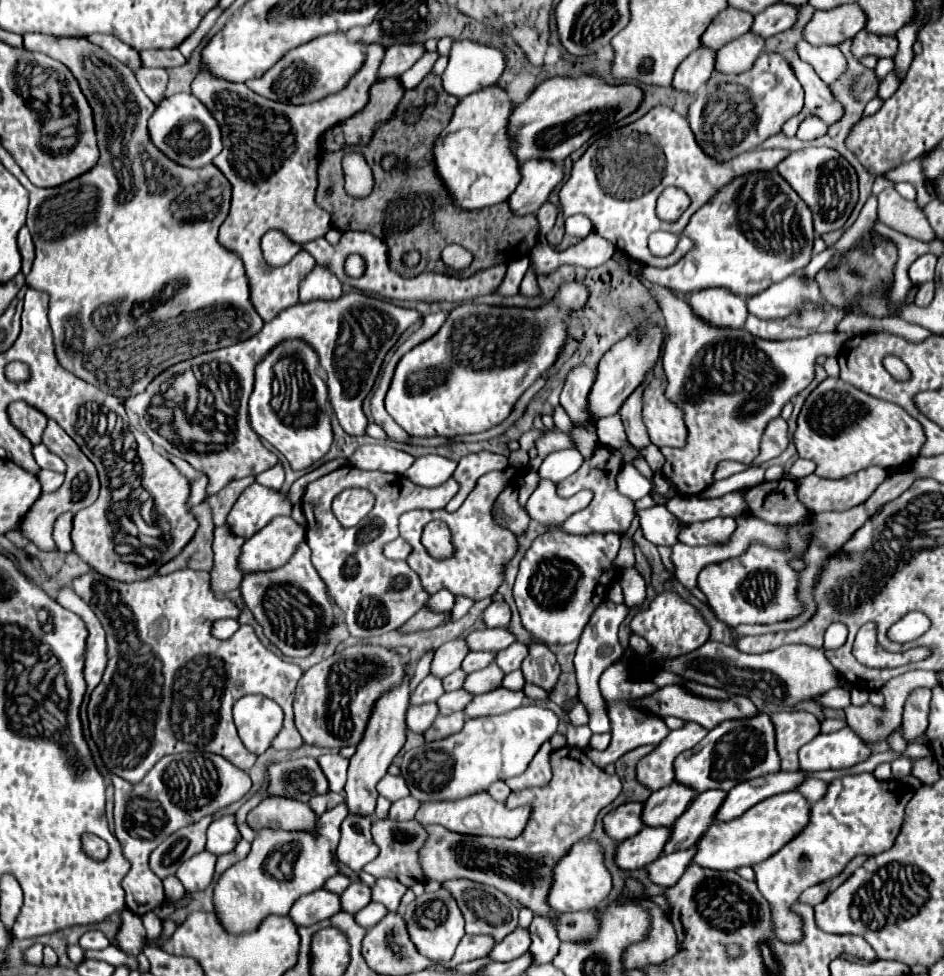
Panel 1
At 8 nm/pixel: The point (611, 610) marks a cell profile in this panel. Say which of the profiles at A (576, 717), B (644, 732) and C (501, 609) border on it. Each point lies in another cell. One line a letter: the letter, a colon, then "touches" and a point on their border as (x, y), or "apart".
A: touches (586, 711)
B: touches (602, 694)
C: apart

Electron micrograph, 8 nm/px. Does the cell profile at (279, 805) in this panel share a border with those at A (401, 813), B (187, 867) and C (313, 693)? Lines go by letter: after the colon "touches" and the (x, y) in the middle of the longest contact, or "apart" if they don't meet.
A: apart
B: apart
C: apart

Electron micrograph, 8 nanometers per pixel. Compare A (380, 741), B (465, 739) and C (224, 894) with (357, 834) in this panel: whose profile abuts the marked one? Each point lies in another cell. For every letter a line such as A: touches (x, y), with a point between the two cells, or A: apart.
A: touches (360, 816)
B: apart
C: touches (339, 839)

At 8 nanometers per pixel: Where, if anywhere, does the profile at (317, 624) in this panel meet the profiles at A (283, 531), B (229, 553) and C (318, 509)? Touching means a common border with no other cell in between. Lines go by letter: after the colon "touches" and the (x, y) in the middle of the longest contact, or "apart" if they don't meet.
A: touches (276, 566)
B: touches (241, 580)
C: touches (318, 573)

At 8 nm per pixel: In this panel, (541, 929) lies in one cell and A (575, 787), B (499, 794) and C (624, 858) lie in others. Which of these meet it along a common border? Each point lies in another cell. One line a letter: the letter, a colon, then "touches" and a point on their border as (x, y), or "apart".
A: touches (544, 914)
B: apart
C: apart

